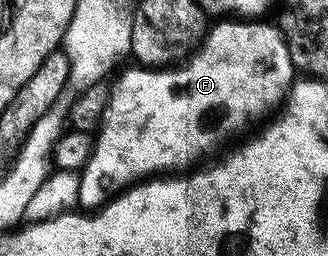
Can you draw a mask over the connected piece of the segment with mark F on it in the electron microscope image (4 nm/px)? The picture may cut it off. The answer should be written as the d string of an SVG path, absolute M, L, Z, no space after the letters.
M221 20L221 24L209 27L200 47L187 60L167 70L131 66L111 81L108 101L94 132L92 154L80 172L81 209L99 210L108 203L110 194L119 194L157 174L187 169L200 152L218 147L247 120L272 107L292 86L292 59L275 23Z

